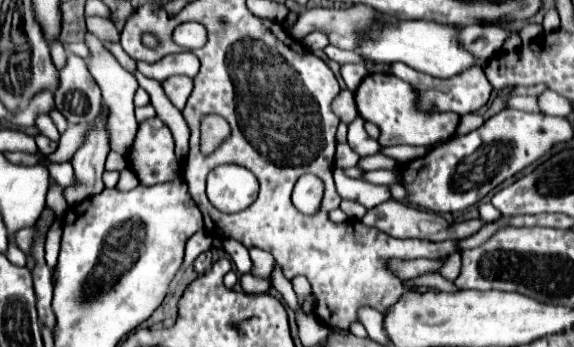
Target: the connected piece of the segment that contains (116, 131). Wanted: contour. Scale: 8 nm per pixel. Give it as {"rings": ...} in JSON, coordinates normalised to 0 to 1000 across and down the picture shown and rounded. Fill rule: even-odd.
{"rings":[[[150,98],[150,127],[157,138],[157,179],[153,179],[153,202],[160,213],[160,225],[167,231],[167,242],[174,248],[178,259],[178,282],[181,294],[192,305],[195,329],[192,329],[192,346],[188,346],[188,380],[192,380],[192,427],[213,450],[226,450],[230,438],[230,415],[233,415],[233,398],[237,398],[237,369],[240,369],[240,346],[233,340],[233,300],[230,300],[230,282],[233,282],[233,265],[240,254],[240,236],[237,225],[216,202],[206,173],[178,133],[178,121],[164,104],[164,98]]]}

